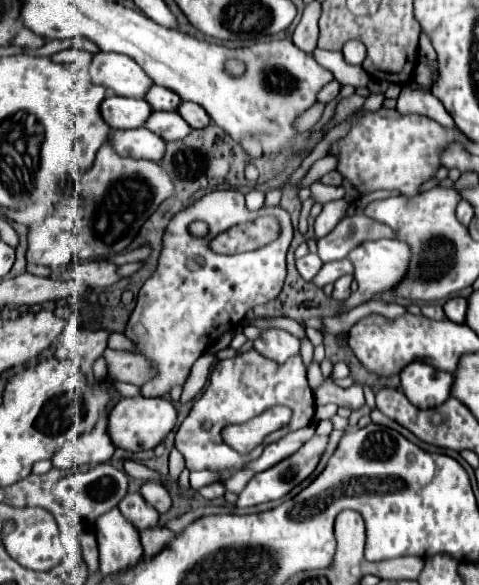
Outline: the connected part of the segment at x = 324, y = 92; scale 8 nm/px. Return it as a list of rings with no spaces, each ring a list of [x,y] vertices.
[[[331,81],[329,85],[325,85],[325,87],[319,91],[317,101],[319,101],[319,103],[329,103],[329,101],[335,99],[335,95],[337,95],[339,91],[341,91],[341,85],[339,85],[337,81]]]

